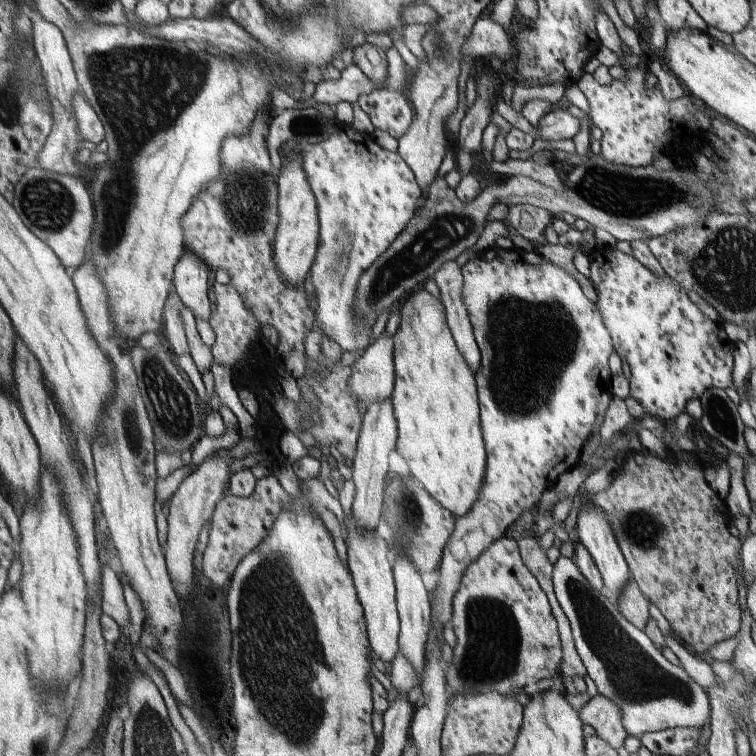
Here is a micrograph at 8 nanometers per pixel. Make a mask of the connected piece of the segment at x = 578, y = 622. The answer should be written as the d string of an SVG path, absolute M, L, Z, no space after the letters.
M559 555L553 563L553 589L559 602L558 607L568 617L578 656L586 667L587 674L597 686L597 692L615 702L623 712L623 725L629 735L639 738L650 731L663 731L676 727L696 729L709 724L711 702L709 696L681 665L668 661L661 650L654 646L650 637L642 629L628 622L619 608L603 592L598 592L583 575L577 563Z

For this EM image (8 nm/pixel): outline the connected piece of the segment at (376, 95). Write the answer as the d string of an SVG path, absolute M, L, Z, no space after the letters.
M374 90L360 95L357 103L368 114L375 128L388 132L398 141L408 132L414 118L408 100L398 91Z

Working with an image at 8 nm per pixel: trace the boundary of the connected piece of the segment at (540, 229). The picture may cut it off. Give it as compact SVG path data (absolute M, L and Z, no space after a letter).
M512 205L508 208L506 224L510 224L516 232L522 234L536 247L548 243L544 230L555 217L549 210L532 205Z

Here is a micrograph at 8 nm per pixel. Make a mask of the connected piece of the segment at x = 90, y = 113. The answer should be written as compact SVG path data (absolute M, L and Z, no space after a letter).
M80 90L74 95L72 104L81 137L96 144L104 140L105 127L97 112L94 112L93 105L85 99Z

